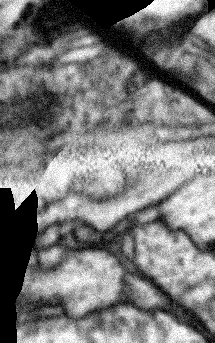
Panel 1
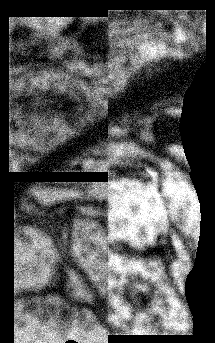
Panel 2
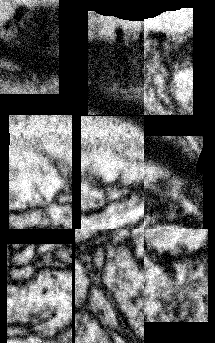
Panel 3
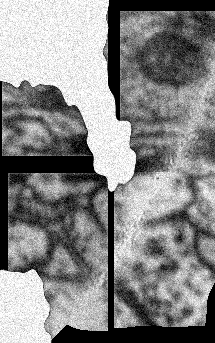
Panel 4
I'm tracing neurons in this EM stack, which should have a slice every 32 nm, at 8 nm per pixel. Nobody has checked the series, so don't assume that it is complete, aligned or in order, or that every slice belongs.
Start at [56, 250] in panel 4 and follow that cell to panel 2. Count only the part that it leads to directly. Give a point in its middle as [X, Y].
[77, 289]

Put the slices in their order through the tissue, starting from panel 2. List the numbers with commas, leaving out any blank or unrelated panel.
2, 1, 3, 4

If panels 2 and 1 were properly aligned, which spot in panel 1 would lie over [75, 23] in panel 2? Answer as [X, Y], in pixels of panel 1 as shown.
[27, 11]

